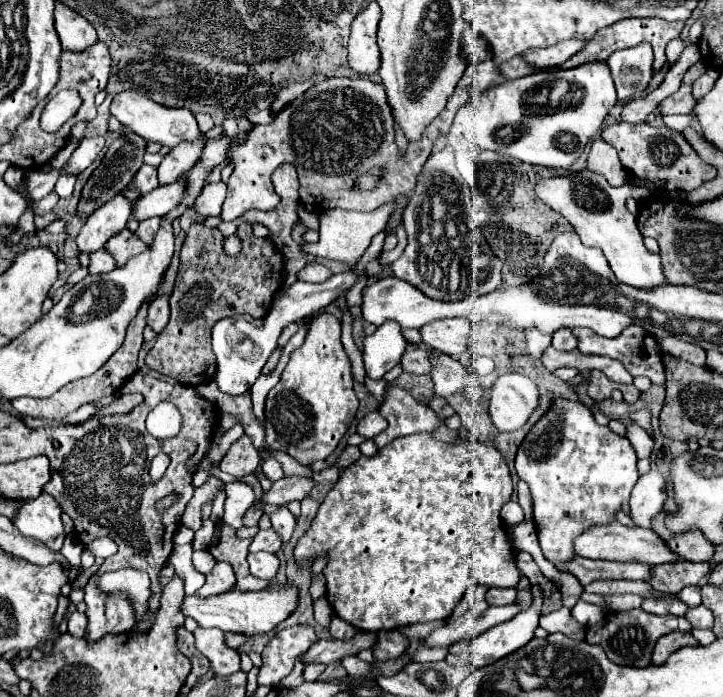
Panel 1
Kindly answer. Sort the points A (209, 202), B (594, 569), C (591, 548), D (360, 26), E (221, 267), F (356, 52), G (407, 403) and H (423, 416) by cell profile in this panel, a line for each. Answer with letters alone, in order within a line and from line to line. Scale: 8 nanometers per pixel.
A
B
C
D F
E
G H

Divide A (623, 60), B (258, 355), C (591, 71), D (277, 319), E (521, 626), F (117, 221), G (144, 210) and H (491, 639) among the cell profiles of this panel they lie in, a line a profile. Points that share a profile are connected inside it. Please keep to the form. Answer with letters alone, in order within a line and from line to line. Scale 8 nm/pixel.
A
B D
C
E H
F
G

